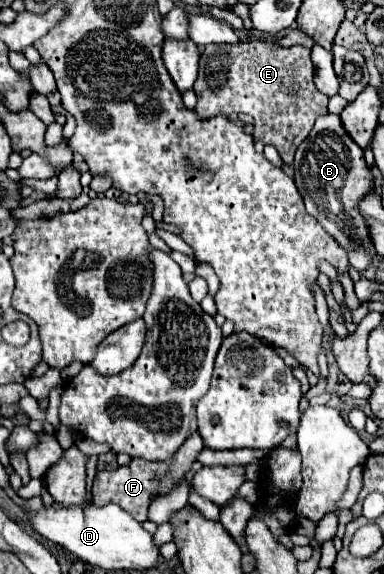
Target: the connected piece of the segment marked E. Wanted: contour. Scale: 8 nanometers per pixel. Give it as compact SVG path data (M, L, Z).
M264 39L240 45L206 45L200 55L194 93L198 97L194 111L200 119L220 113L250 115L254 119L252 137L276 147L286 165L294 161L294 151L306 139L314 121L328 113L328 95L320 93L312 81L310 51L302 45L282 47Z

